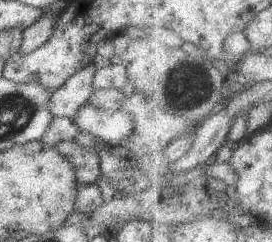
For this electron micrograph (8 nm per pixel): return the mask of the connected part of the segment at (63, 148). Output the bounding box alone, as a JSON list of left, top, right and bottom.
[56,139,102,188]

